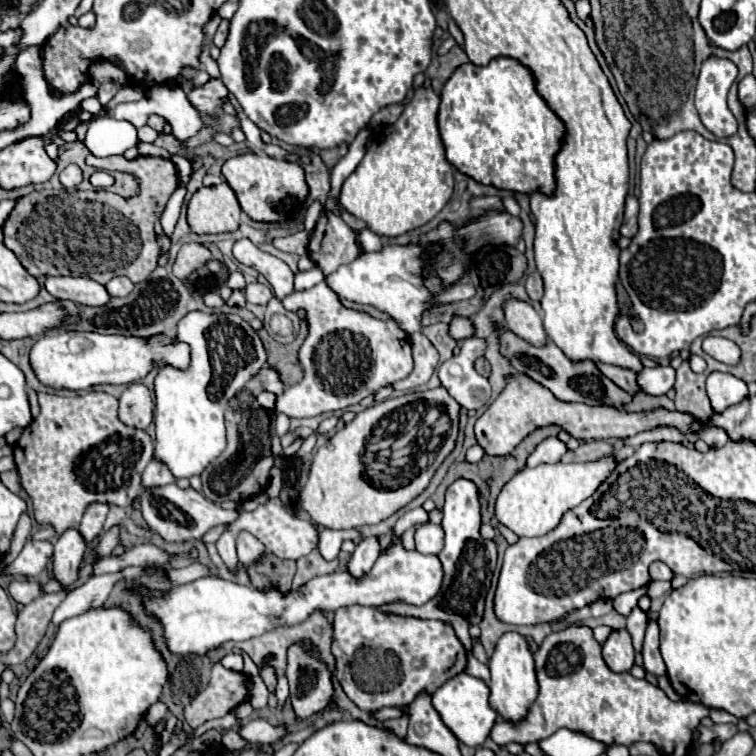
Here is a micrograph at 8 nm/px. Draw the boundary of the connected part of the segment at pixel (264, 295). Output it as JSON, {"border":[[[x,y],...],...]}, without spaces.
{"border":[[[252,282],[244,288],[244,294],[246,294],[246,300],[252,302],[252,304],[268,304],[270,298],[274,296],[272,290],[266,286],[266,284],[260,284],[260,282]]]}

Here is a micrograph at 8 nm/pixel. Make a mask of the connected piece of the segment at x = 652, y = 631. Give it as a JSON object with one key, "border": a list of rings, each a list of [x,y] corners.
{"border":[[[648,620],[642,656],[644,656],[646,672],[650,672],[654,676],[664,676],[666,674],[666,666],[664,666],[664,660],[662,660],[660,650],[658,650],[658,624],[656,624],[656,620]]]}

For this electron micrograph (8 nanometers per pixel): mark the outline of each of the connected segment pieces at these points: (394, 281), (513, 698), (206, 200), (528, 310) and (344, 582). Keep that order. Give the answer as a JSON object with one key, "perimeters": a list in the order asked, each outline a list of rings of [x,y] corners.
{"perimeters":[[[[384,246],[384,252],[364,252],[350,264],[340,266],[328,276],[328,286],[340,296],[360,304],[372,304],[378,310],[388,312],[408,334],[420,330],[420,316],[430,308],[432,296],[422,286],[422,260],[418,246]]],[[[506,632],[500,636],[494,654],[490,658],[490,706],[510,722],[518,722],[526,716],[530,704],[538,696],[538,682],[536,682],[536,668],[534,668],[534,656],[530,652],[528,640],[518,632]]],[[[228,182],[200,188],[188,206],[188,224],[196,234],[234,232],[240,222],[240,204]]],[[[510,296],[502,304],[502,312],[506,318],[506,326],[510,326],[510,330],[520,338],[524,338],[526,342],[534,346],[542,346],[548,340],[542,326],[542,316],[534,310],[532,304]]],[[[414,508],[408,510],[406,514],[402,514],[394,526],[394,538],[396,542],[392,542],[392,546],[388,546],[386,550],[382,550],[380,558],[376,560],[376,564],[372,566],[372,570],[368,574],[364,574],[362,578],[354,578],[350,572],[332,572],[332,574],[324,574],[324,576],[316,576],[312,580],[308,580],[306,584],[300,586],[300,590],[290,590],[290,592],[282,592],[278,590],[278,586],[270,586],[266,592],[256,590],[254,586],[242,586],[236,582],[228,582],[222,580],[218,576],[204,576],[200,580],[176,586],[172,592],[168,594],[152,594],[152,600],[148,600],[148,610],[154,612],[154,616],[164,624],[166,630],[166,640],[168,640],[168,648],[174,654],[206,654],[212,648],[218,648],[220,644],[234,640],[234,642],[242,642],[242,640],[250,640],[256,636],[262,636],[264,632],[270,630],[278,630],[282,626],[294,626],[300,624],[304,620],[308,620],[314,612],[336,612],[342,606],[352,606],[352,604],[362,604],[362,606],[382,606],[382,604],[392,604],[392,602],[406,602],[406,604],[414,604],[414,606],[422,606],[428,600],[432,600],[442,584],[442,566],[440,560],[436,556],[424,556],[418,554],[416,550],[406,550],[402,546],[402,540],[398,540],[400,536],[404,536],[404,532],[408,530],[408,526],[412,524],[424,524],[428,522],[428,512],[424,508]]]]}

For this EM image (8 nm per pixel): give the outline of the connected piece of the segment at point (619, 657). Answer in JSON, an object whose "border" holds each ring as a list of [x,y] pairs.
{"border":[[[614,630],[602,646],[604,662],[614,672],[628,672],[634,666],[634,648],[626,630]]]}

